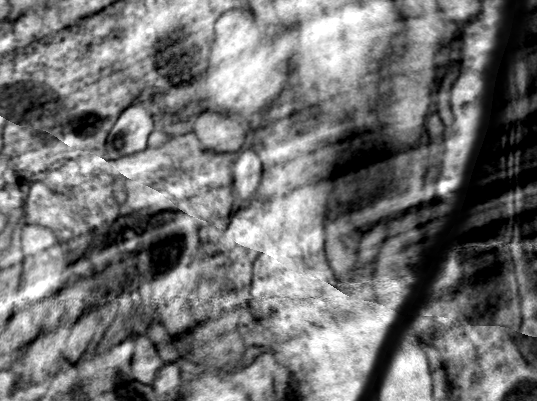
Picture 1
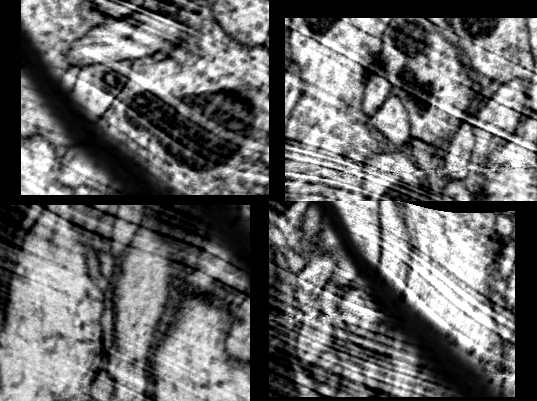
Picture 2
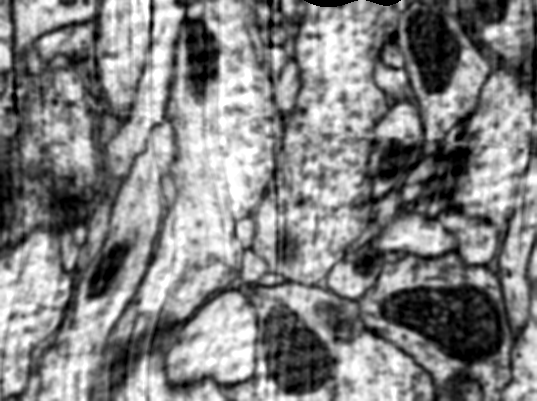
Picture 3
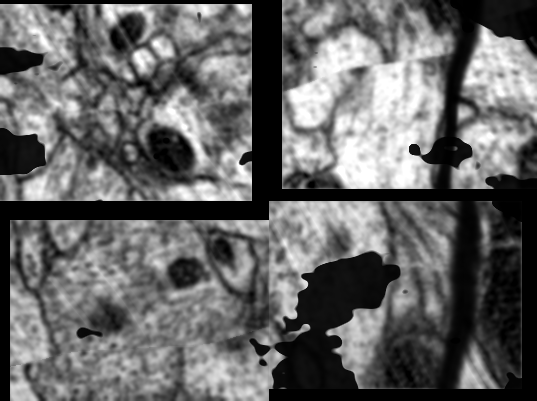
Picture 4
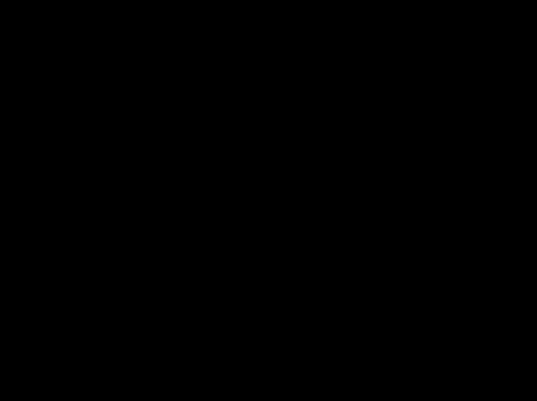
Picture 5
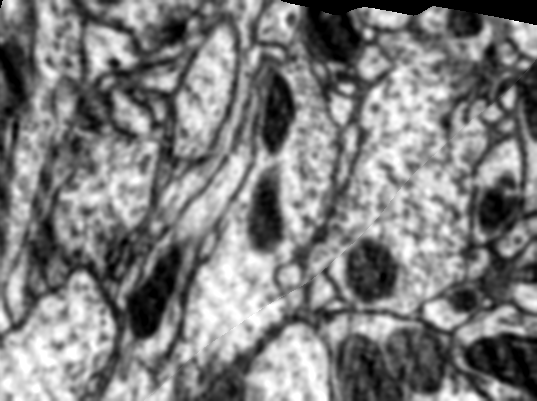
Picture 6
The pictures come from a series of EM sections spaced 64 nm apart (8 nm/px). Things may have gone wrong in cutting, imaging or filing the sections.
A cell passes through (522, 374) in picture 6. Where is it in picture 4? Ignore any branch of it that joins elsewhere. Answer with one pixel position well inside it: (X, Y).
(147, 318)

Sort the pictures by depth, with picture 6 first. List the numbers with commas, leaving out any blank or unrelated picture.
6, 3, 2, 1, 4

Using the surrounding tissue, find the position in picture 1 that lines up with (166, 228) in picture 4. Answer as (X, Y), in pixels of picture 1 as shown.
(115, 184)

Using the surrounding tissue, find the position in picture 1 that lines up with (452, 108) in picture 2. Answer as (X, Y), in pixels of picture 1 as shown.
(89, 375)

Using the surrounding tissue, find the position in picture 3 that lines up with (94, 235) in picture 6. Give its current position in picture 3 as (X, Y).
(47, 199)

